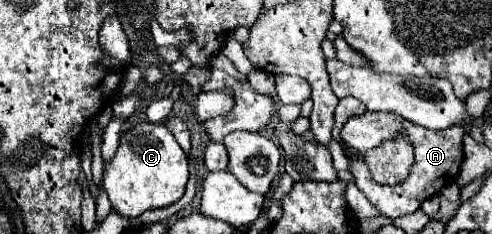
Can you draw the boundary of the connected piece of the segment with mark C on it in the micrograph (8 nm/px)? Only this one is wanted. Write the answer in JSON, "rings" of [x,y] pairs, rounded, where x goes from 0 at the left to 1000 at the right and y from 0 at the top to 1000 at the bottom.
{"rings":[[[289,521],[264,547],[248,590],[228,692],[211,718],[211,812],[228,863],[228,889],[256,923],[276,932],[297,897],[333,889],[374,838],[382,778],[382,667],[354,598],[354,573],[329,530]]]}

